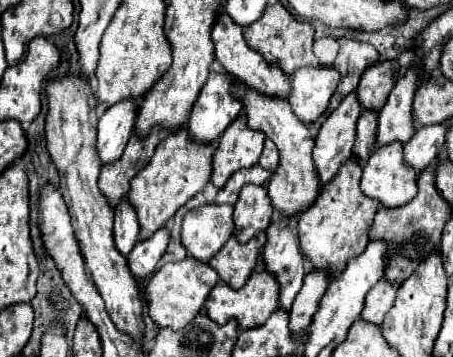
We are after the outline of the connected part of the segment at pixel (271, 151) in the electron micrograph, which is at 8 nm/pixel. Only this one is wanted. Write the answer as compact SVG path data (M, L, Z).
M269 138L265 140L265 148L263 148L263 154L259 158L259 164L269 172L275 172L275 168L279 166L279 152Z

